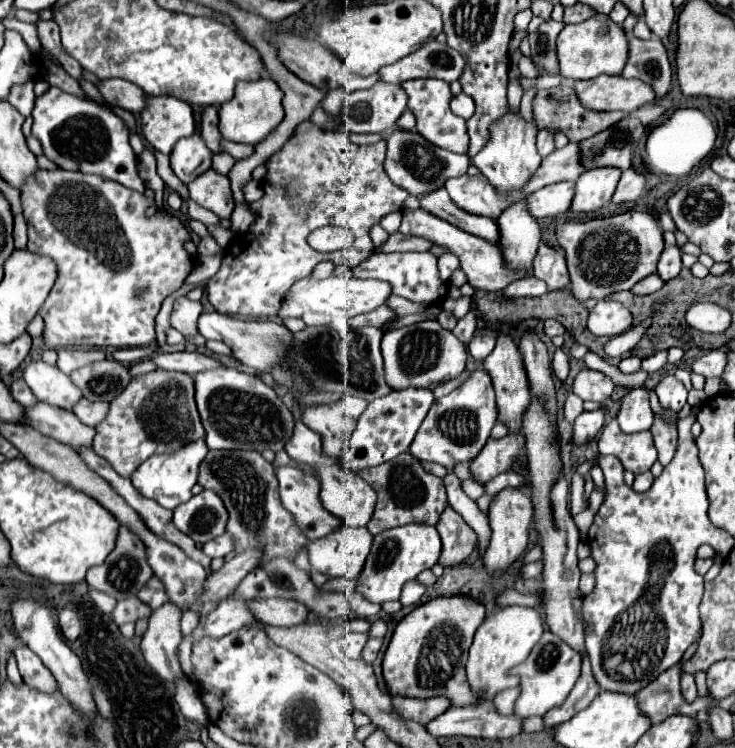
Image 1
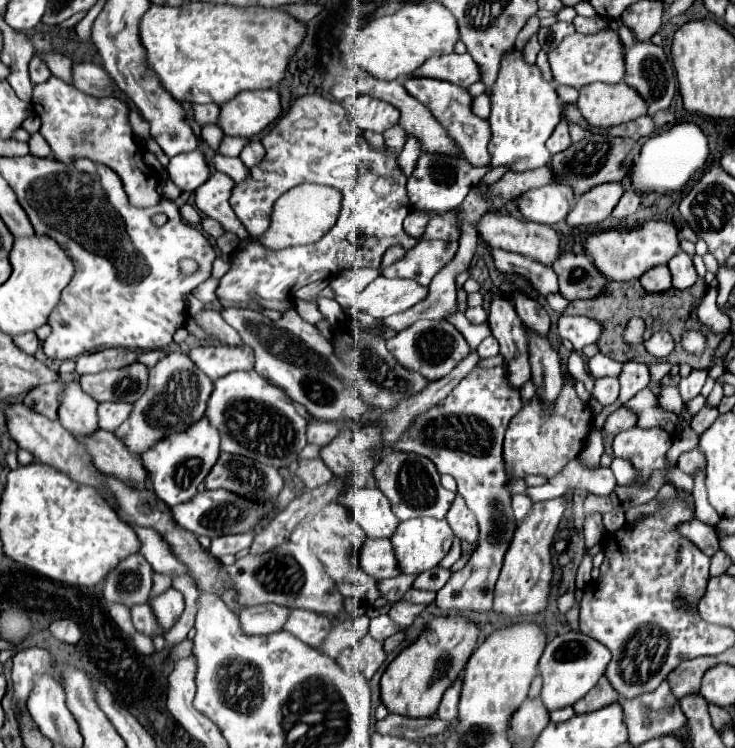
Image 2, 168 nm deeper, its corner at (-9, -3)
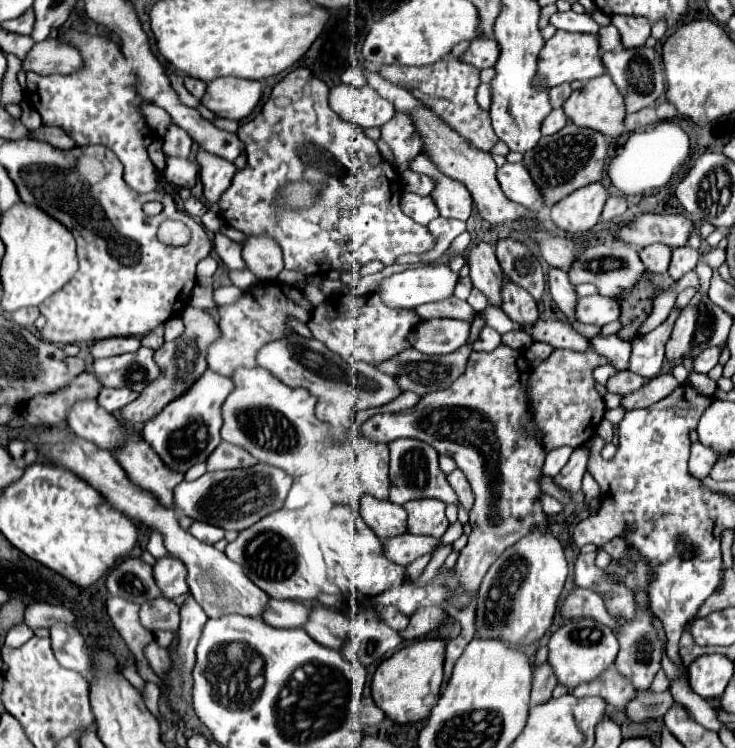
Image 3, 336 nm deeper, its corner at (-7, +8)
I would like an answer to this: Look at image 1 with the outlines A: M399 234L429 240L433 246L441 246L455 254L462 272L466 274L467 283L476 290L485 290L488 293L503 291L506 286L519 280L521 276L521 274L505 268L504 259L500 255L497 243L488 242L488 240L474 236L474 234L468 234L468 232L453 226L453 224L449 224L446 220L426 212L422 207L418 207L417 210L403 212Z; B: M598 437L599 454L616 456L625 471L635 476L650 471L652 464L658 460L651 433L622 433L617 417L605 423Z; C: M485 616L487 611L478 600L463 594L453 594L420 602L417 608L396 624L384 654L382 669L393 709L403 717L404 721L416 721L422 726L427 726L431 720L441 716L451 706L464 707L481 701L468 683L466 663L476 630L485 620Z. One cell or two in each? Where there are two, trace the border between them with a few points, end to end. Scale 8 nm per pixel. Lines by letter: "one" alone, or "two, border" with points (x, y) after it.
A: one
B: one
C: two, border (391, 695), (421, 698), (443, 695), (451, 705)

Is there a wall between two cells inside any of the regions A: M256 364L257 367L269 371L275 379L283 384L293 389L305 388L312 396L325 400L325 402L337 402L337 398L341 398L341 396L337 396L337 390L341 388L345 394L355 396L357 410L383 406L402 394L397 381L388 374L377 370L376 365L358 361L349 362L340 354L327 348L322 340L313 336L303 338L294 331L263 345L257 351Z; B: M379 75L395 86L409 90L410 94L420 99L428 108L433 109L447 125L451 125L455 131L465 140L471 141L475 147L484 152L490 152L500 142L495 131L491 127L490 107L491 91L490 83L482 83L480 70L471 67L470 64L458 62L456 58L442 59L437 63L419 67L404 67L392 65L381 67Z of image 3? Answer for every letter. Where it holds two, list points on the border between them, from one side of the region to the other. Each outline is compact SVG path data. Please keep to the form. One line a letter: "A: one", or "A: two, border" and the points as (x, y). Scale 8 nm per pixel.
A: one
B: two, border (482, 83), (475, 90), (475, 99), (480, 107), (488, 111)

